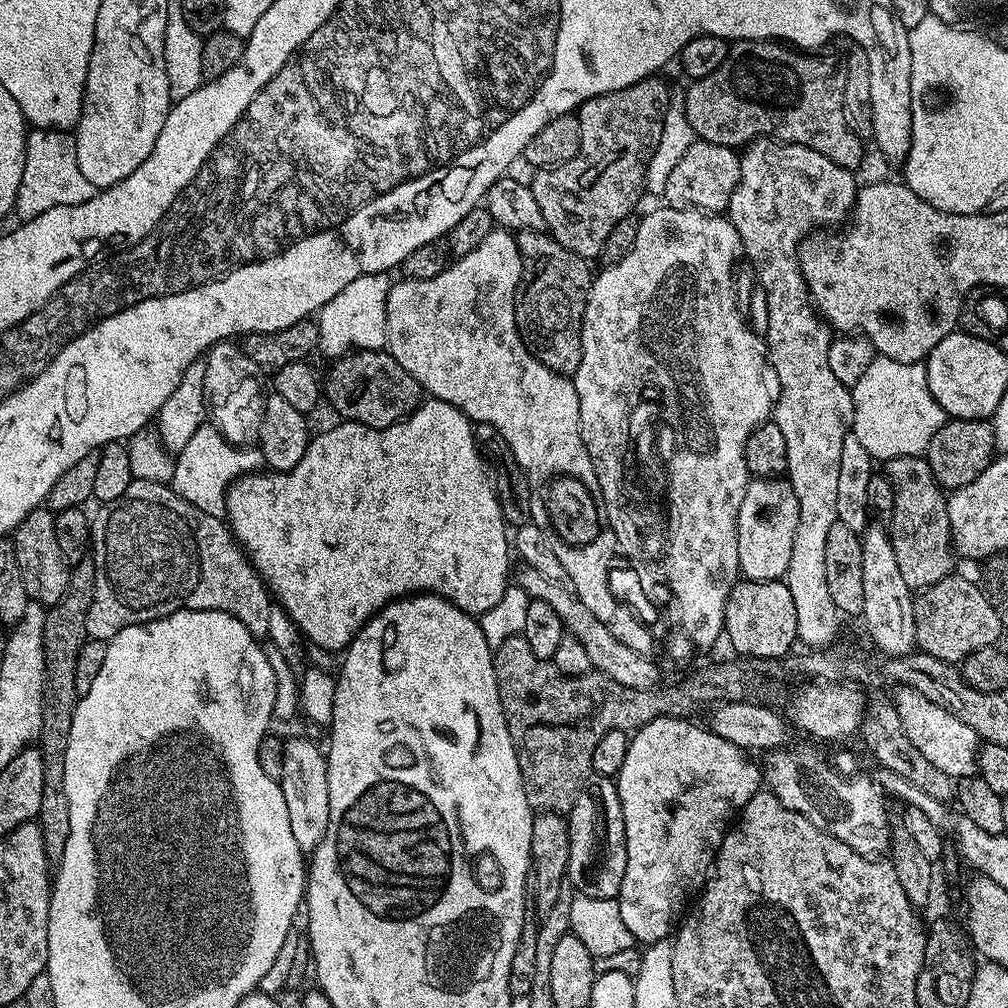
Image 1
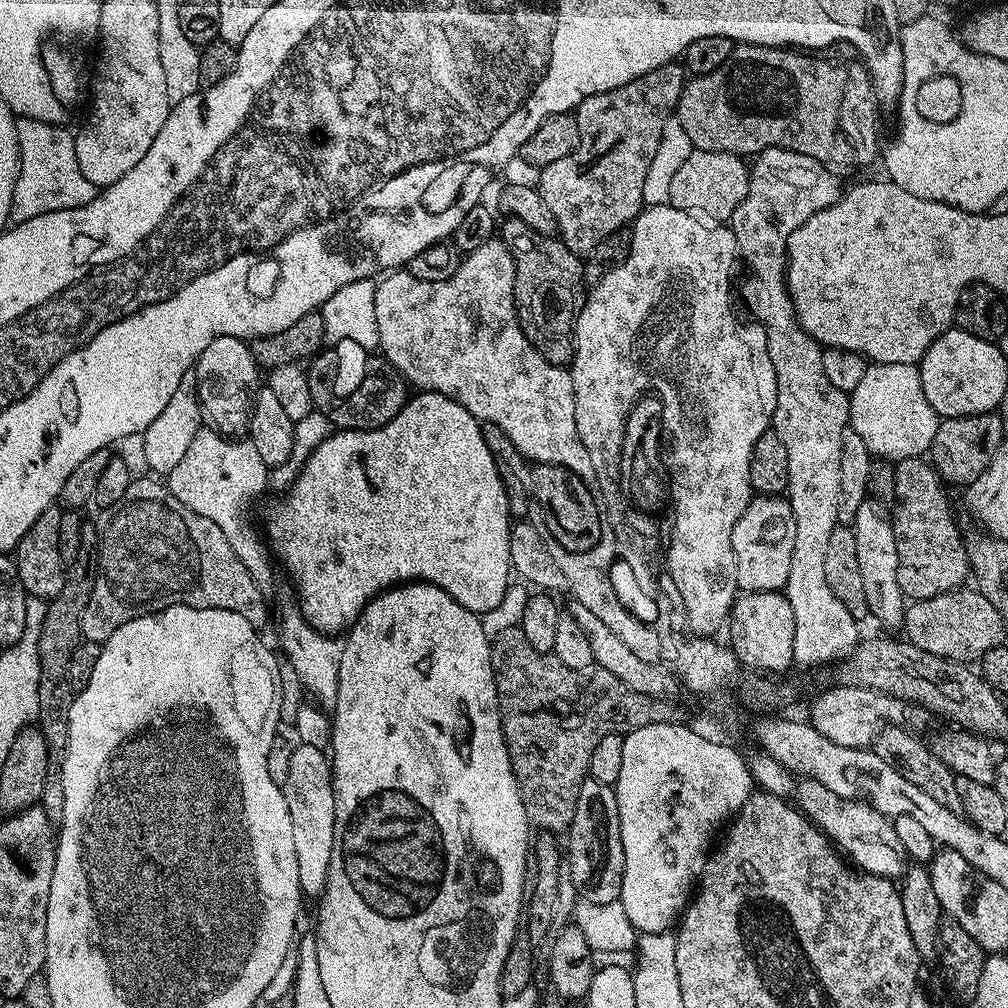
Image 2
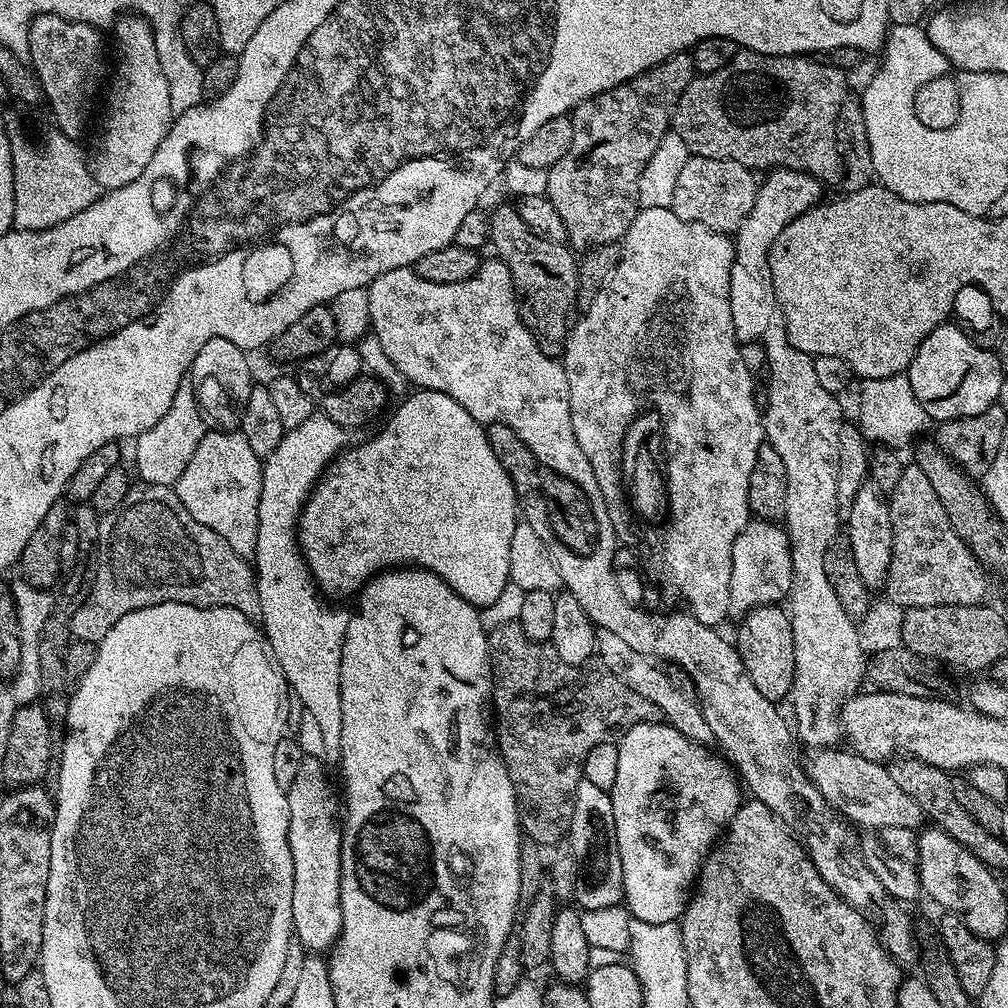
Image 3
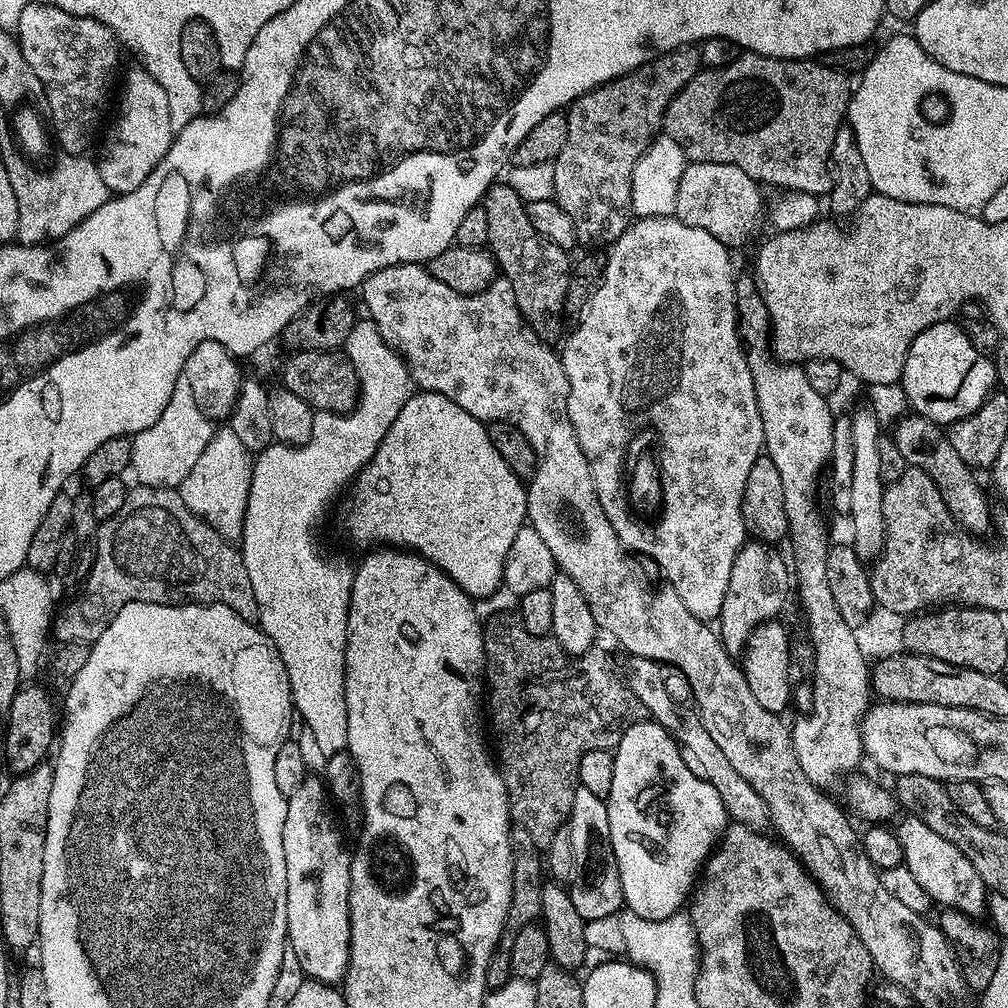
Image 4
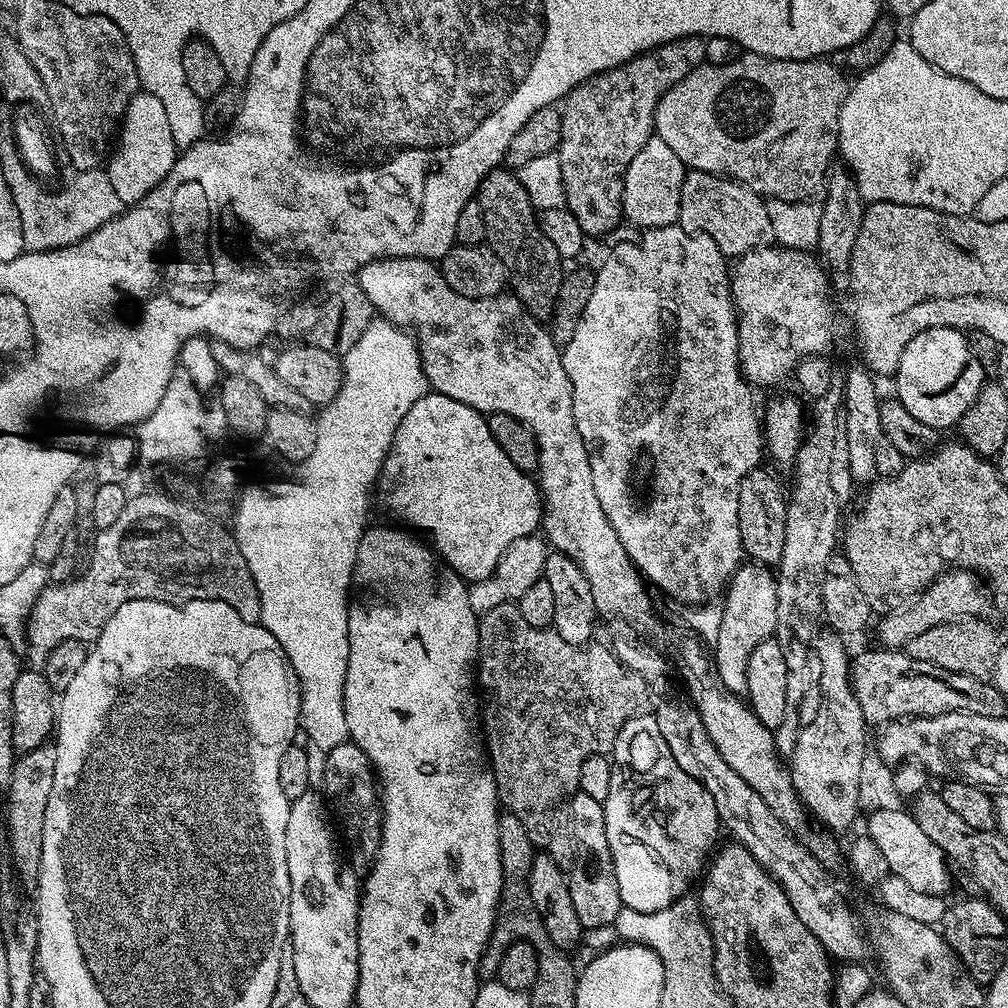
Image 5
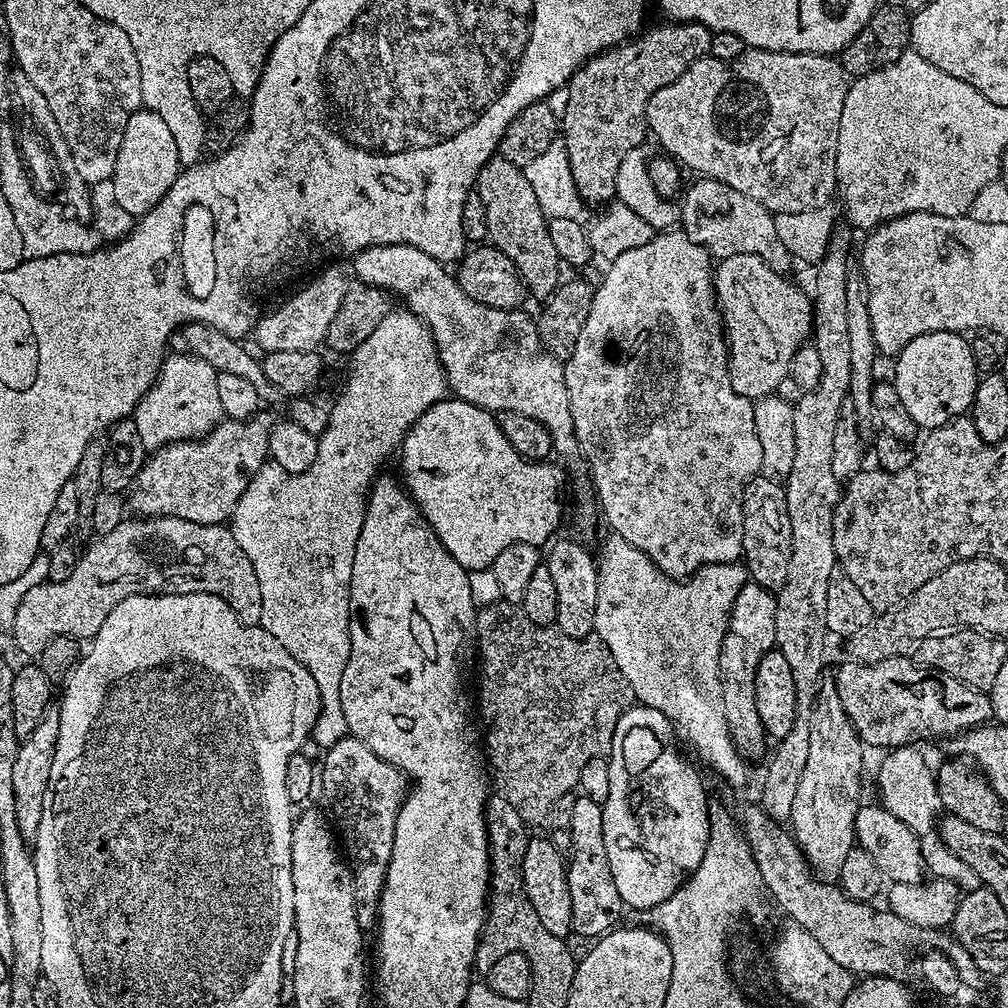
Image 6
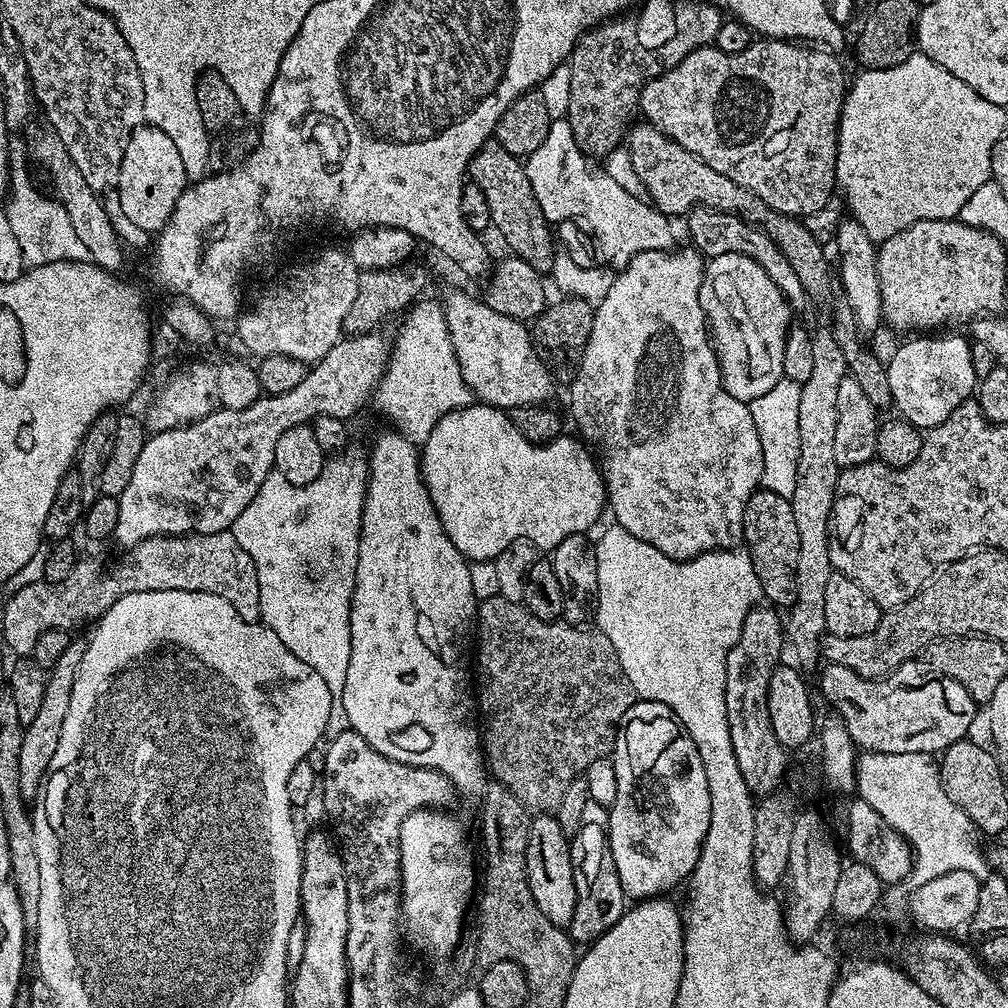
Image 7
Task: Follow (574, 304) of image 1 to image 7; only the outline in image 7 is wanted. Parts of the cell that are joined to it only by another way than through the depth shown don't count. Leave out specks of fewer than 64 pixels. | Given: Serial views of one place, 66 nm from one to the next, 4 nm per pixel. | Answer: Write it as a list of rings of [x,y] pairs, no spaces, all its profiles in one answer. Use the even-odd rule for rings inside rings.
[[[489,142],[469,160],[467,175],[471,183],[482,190],[486,206],[490,206],[491,227],[504,239],[507,251],[524,260],[537,273],[547,273],[553,262],[554,236],[538,206],[538,198],[534,198],[534,190],[530,190],[530,178],[526,178],[521,157],[511,156],[502,145]]]

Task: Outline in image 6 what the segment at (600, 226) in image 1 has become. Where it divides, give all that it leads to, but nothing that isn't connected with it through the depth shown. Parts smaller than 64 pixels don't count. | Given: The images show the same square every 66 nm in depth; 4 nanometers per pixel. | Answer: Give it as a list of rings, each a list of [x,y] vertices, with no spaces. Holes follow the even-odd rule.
[[[664,22],[661,28],[649,27],[648,38],[637,35],[629,40],[632,48],[619,45],[580,65],[580,69],[569,76],[567,89],[569,100],[566,102],[562,117],[562,139],[564,149],[569,155],[570,171],[573,174],[574,186],[585,205],[600,204],[604,206],[617,195],[618,181],[622,176],[624,159],[631,148],[639,148],[649,135],[646,106],[650,98],[662,86],[674,82],[690,65],[709,55],[713,32],[704,24],[687,22]]]

